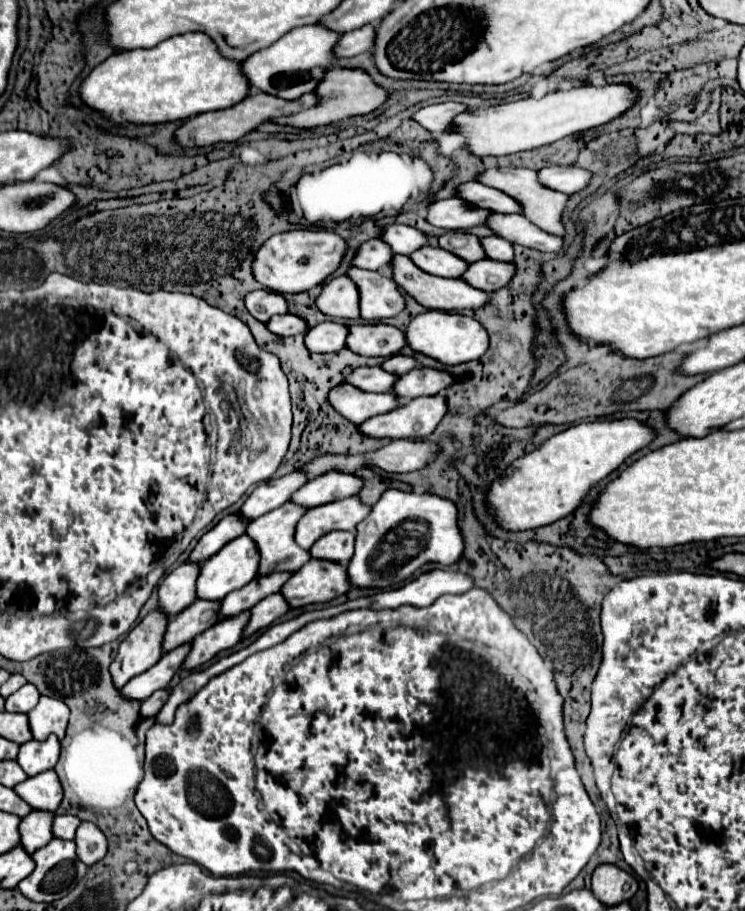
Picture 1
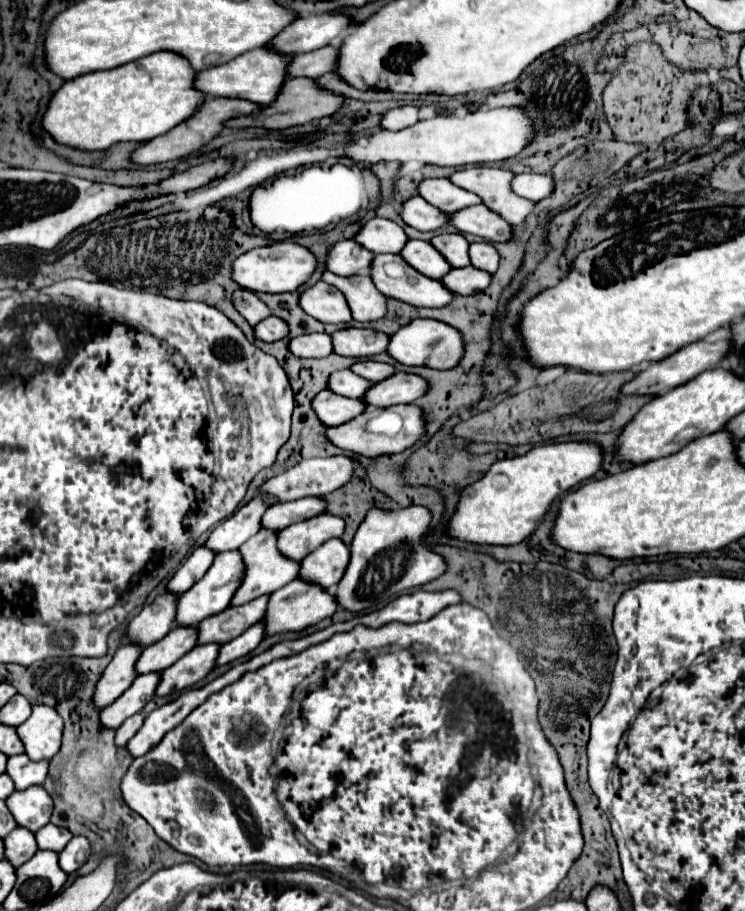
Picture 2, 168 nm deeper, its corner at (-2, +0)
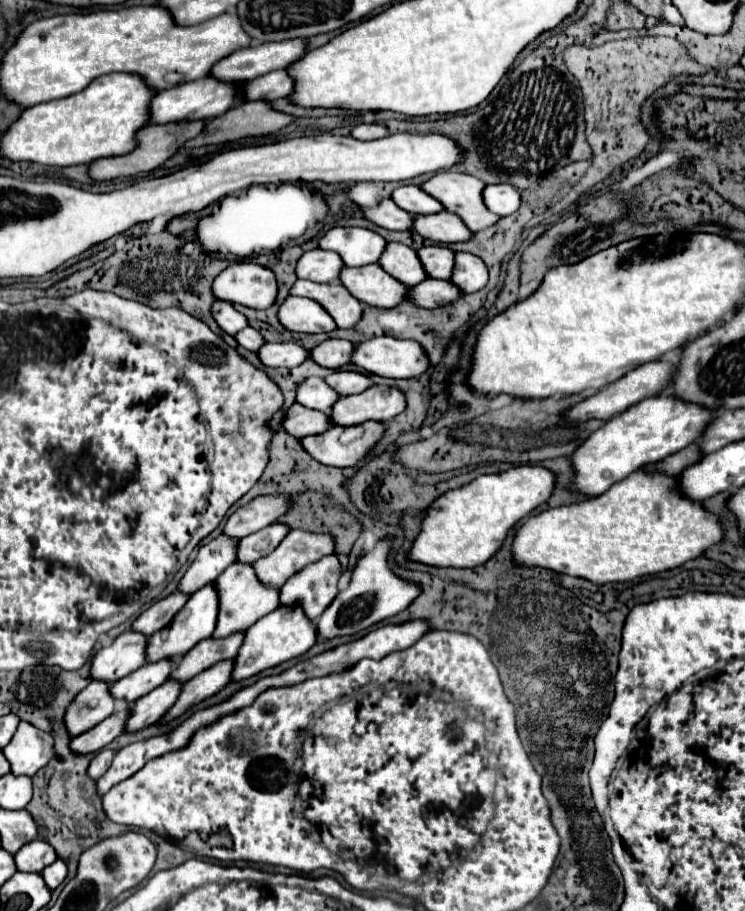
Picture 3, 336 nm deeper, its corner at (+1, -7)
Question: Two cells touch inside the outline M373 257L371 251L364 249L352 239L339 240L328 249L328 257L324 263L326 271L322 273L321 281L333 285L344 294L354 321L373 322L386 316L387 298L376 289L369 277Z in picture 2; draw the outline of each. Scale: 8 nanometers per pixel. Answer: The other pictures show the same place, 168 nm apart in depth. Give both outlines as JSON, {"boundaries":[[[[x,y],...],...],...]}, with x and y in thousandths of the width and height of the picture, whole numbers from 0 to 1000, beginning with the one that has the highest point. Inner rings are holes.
{"boundaries":[[[[472,262],[455,263],[440,273],[438,297],[459,304],[495,302],[502,279]]],[[[435,297],[431,306],[462,323],[475,352],[501,353],[518,347],[519,327],[505,317],[495,302],[475,301],[459,304]]]]}

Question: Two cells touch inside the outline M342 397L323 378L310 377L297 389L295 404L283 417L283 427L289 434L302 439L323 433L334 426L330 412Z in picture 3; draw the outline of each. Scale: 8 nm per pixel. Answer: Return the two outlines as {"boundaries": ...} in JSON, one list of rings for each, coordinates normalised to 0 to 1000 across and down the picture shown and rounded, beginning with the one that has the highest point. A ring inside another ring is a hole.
{"boundaries":[[[[416,414],[399,427],[397,441],[411,448],[420,448],[436,454],[447,451],[447,445],[459,436],[436,420],[434,415]]],[[[397,440],[387,449],[380,460],[379,467],[383,469],[383,473],[401,482],[434,475],[442,469],[448,468],[443,454],[411,448]]]]}

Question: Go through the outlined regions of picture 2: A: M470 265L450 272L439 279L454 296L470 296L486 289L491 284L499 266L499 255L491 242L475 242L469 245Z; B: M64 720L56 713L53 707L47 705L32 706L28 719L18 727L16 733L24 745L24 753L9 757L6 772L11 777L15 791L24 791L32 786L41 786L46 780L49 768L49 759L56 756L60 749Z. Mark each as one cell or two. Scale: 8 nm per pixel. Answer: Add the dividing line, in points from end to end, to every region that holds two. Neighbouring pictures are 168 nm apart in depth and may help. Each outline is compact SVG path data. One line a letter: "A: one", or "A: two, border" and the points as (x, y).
A: two, border (471, 263), (476, 268), (492, 275)
B: two, border (24, 753), (34, 760), (48, 760)

